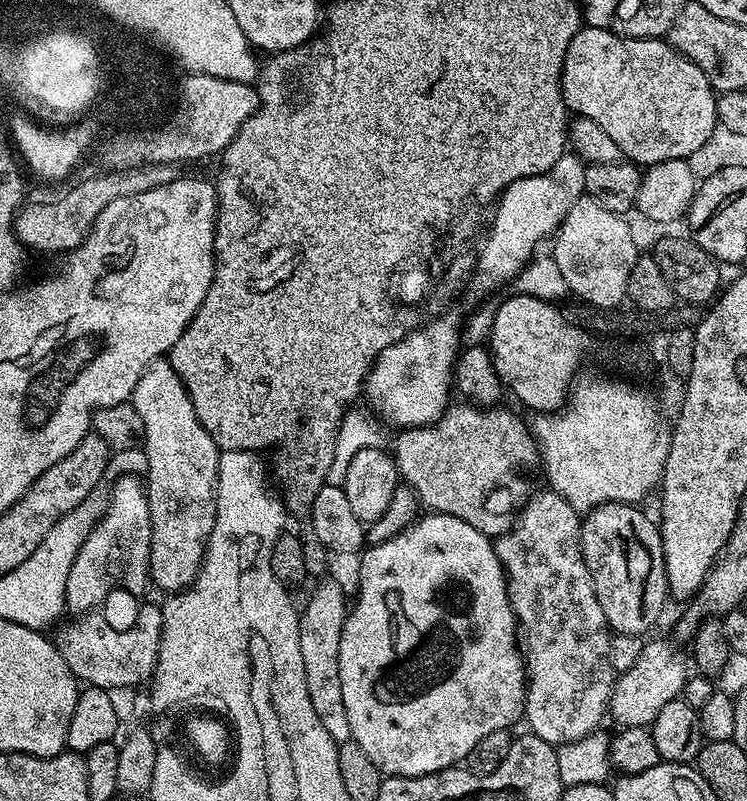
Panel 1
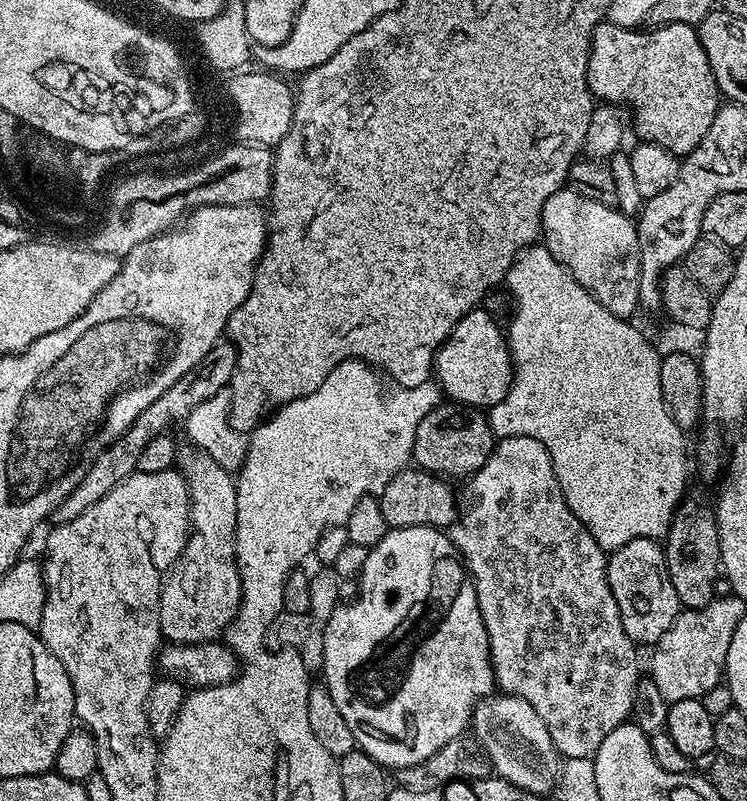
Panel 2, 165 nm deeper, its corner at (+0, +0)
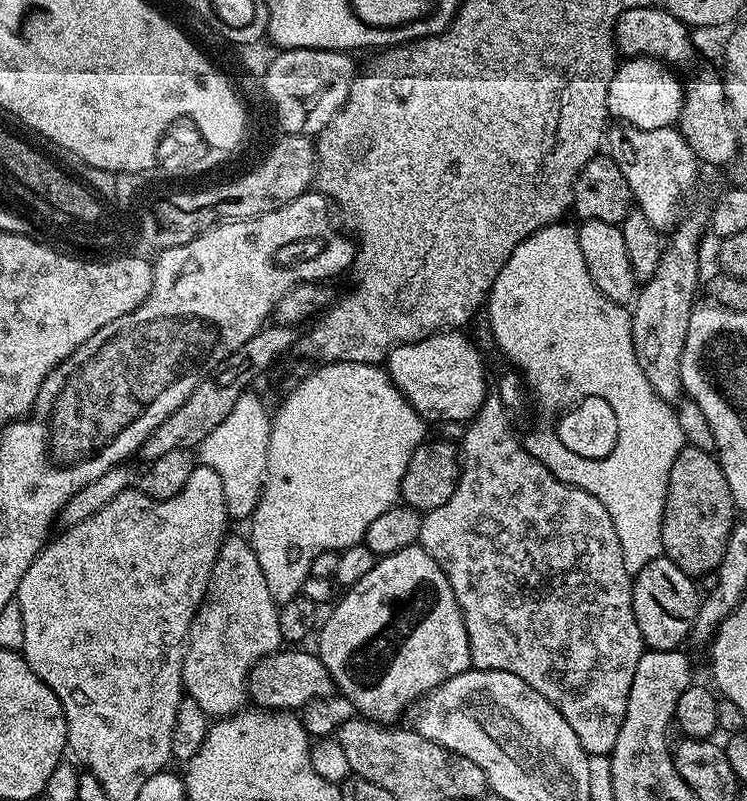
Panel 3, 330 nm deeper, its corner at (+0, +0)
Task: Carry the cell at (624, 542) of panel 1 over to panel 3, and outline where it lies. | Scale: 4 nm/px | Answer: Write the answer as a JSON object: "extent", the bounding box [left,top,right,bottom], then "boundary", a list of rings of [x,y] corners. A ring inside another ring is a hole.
{"extent":[632,555,701,652],"boundary":[[[665,555],[652,560],[642,568],[632,582],[634,618],[645,645],[657,652],[671,652],[692,635],[692,627],[700,613],[701,593],[696,593],[697,581],[687,576]]]}

